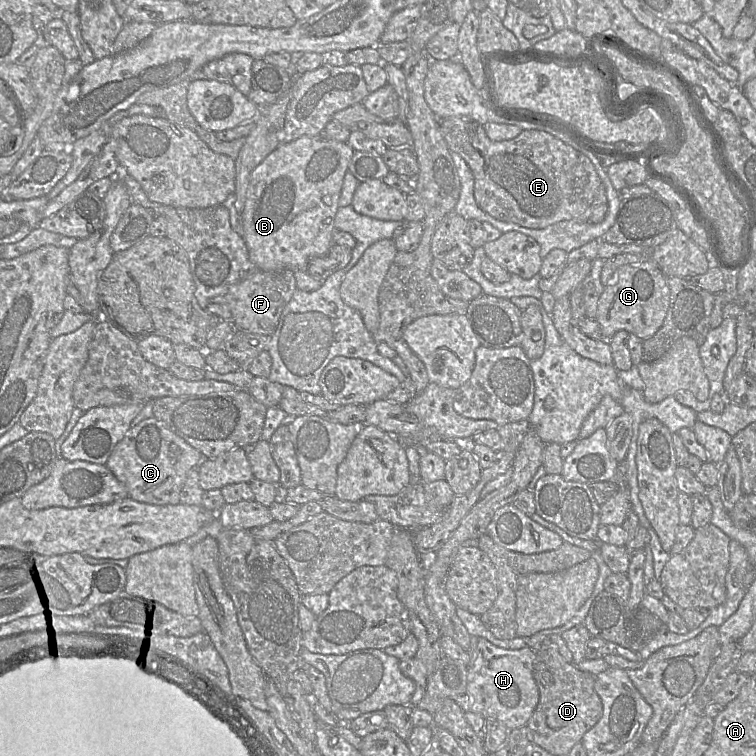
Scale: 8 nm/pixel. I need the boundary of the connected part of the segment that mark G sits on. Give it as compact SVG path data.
M647 259L641 264L623 265L614 272L599 297L596 320L607 341L619 330L645 340L652 337L663 325L669 304L667 277L652 259Z

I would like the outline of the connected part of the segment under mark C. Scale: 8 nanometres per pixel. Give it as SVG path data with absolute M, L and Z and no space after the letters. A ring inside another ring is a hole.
M150 417L127 431L111 452L105 465L126 487L129 498L151 505L177 505L181 504L180 493L188 472L198 467L203 458L198 450L173 433L163 422Z

